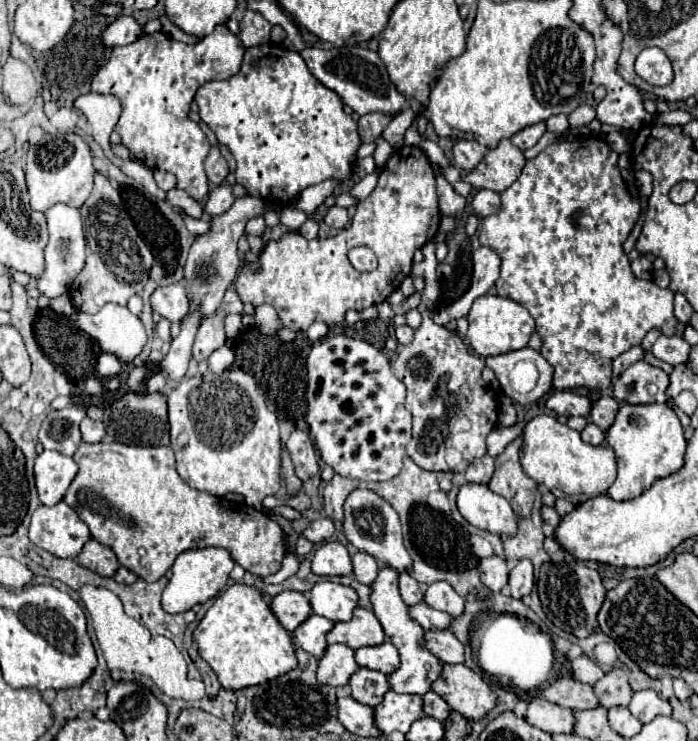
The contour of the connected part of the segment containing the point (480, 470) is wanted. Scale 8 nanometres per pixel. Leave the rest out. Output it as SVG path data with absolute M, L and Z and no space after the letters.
M483 455L483 457L479 457L479 459L475 459L469 467L467 467L467 471L465 471L465 477L467 477L467 481L471 481L471 483L489 483L489 479L491 479L491 475L493 475L493 471L495 471L495 461L493 461L493 457L491 455Z

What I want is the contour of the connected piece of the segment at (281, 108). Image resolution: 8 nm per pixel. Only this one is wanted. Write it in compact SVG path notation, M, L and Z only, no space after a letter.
M257 45L245 49L241 71L223 81L207 81L195 93L201 121L227 145L237 161L235 177L249 195L259 195L277 207L289 207L293 199L309 185L329 177L345 181L353 173L355 151L361 145L357 123L343 111L341 97L321 85L307 69L297 51L279 45Z

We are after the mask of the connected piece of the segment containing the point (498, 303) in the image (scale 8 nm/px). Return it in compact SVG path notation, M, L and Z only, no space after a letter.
M483 295L475 299L471 311L469 311L469 329L467 337L473 347L473 351L479 357L491 357L491 355L501 355L509 353L515 349L523 349L529 341L529 337L535 331L535 321L529 315L529 311L515 303L513 299L499 297L499 295Z

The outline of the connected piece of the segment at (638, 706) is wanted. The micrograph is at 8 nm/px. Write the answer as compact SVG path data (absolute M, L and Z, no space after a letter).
M653 689L633 693L633 699L627 707L641 723L649 723L657 715L671 715L671 705L665 699L661 699Z

